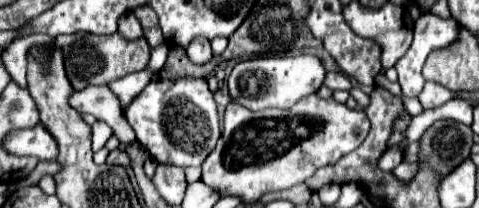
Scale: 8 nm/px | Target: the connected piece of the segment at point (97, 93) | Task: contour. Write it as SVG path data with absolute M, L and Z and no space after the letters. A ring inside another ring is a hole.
M87 86L83 90L75 90L69 104L77 112L93 114L97 120L111 118L113 126L119 122L119 100L115 100L115 94L111 94L107 86Z

